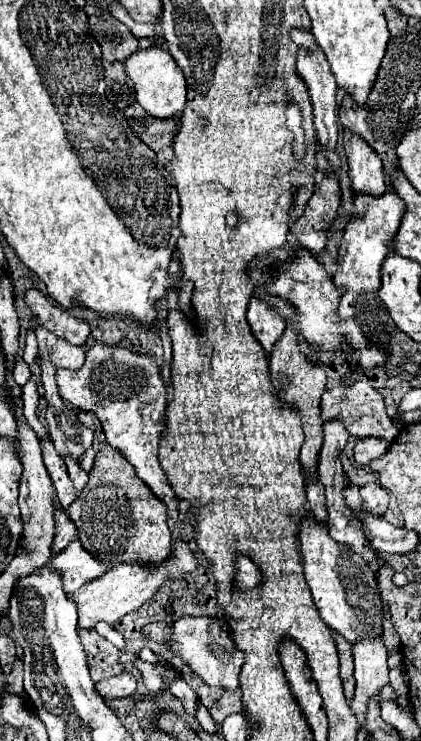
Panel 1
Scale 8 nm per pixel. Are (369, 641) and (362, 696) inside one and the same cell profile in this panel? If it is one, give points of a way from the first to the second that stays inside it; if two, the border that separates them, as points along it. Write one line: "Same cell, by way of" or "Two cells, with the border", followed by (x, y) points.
Same cell, by way of (370, 669)

